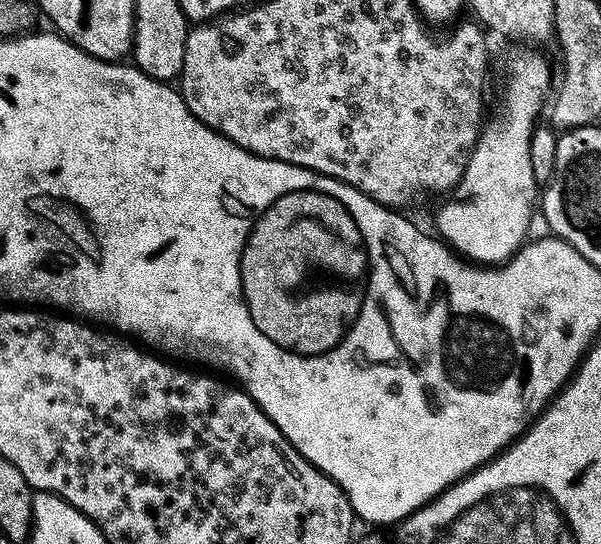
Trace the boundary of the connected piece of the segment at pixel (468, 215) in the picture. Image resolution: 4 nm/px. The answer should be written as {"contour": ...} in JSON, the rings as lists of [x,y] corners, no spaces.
{"contour":[[[521,52],[518,56],[513,56],[509,60],[509,77],[505,80],[505,89],[501,92],[501,105],[497,108],[497,113],[493,116],[493,121],[486,123],[481,129],[481,137],[477,140],[475,150],[471,154],[471,158],[467,162],[467,170],[463,174],[463,178],[457,184],[457,187],[452,189],[451,196],[454,200],[449,200],[437,212],[437,229],[436,235],[444,240],[458,256],[478,265],[478,266],[500,266],[526,243],[528,234],[528,222],[531,221],[531,216],[535,211],[535,205],[539,200],[539,183],[532,173],[531,168],[531,150],[529,149],[529,140],[532,138],[534,129],[539,124],[537,115],[541,112],[541,103],[545,100],[545,95],[549,92],[549,64],[537,52]]]}

